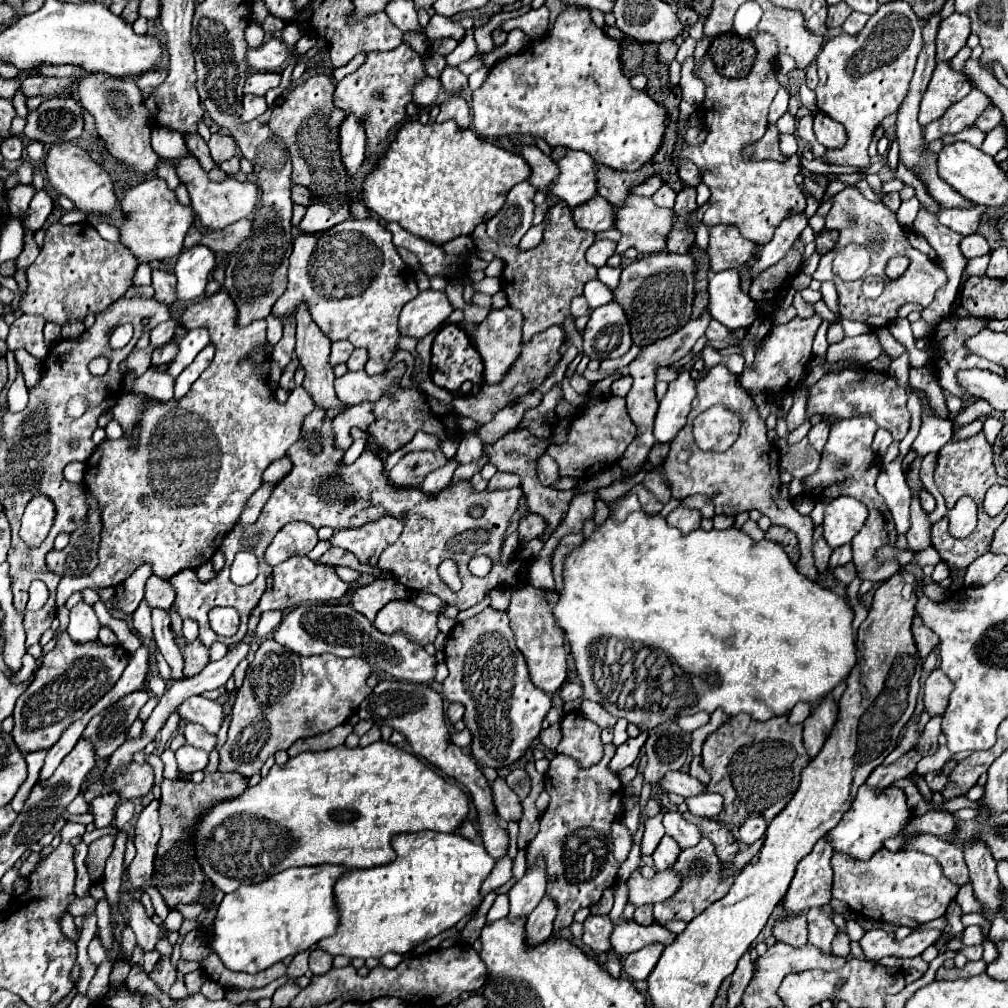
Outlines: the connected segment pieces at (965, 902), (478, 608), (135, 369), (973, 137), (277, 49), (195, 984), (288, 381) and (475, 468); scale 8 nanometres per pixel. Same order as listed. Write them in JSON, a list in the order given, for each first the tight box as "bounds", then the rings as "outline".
[{"bounds":[955,884,985,914],"outline":[[[965,884],[965,886],[961,886],[959,888],[959,892],[957,892],[957,896],[955,896],[955,902],[961,906],[961,910],[967,914],[967,912],[979,912],[979,914],[983,914],[985,910],[981,908],[981,904],[975,900],[975,896],[973,896],[973,888],[971,888],[971,884]]]},{"bounds":[456,592,490,622],"outline":[[[487,592],[485,598],[479,604],[476,604],[475,606],[467,609],[467,610],[460,611],[457,618],[456,618],[456,621],[463,622],[467,619],[479,614],[486,607],[488,607],[489,604],[490,604],[490,598],[489,598],[489,592]]]},{"bounds":[127,346,155,376],"outline":[[[147,346],[145,350],[133,350],[127,358],[129,372],[133,372],[135,376],[141,376],[145,372],[145,368],[149,368],[149,364],[151,364],[151,352],[153,350],[155,350],[153,346]]]},{"bounds":[942,126,986,148],"outline":[[[971,126],[971,128],[966,128],[963,132],[957,133],[955,135],[947,135],[942,138],[944,144],[952,144],[956,141],[966,141],[976,148],[980,148],[986,134],[979,130],[976,126]]]},{"bounds":[245,38,289,70],"outline":[[[277,38],[265,40],[259,48],[247,48],[245,64],[249,70],[275,70],[289,56],[287,46]]]},{"bounds":[185,970,205,994],"outline":[[[199,970],[185,974],[185,986],[187,986],[187,990],[189,990],[189,992],[193,992],[193,994],[195,994],[195,992],[199,992],[199,988],[201,988],[203,980],[205,980],[205,976],[203,976],[203,972],[199,972]]]},{"bounds":[279,364,297,390],"outline":[[[289,364],[289,368],[287,368],[287,370],[281,374],[281,378],[279,378],[279,388],[283,388],[283,390],[293,390],[293,388],[295,388],[295,384],[293,384],[295,368],[297,368],[297,364]]]},{"bounds":[450,456,487,485],"outline":[[[481,456],[477,464],[459,464],[459,466],[455,468],[450,484],[453,485],[459,480],[470,479],[475,473],[479,472],[482,469],[485,462],[487,462],[487,460],[485,460],[485,456]]]}]

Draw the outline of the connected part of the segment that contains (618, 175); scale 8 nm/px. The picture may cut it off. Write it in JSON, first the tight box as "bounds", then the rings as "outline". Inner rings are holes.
{"bounds":[597,164,651,206],"outline":[[[599,164],[599,174],[597,174],[599,196],[609,200],[613,206],[623,206],[625,200],[633,194],[631,190],[643,184],[643,180],[647,180],[649,176],[651,176],[649,164],[641,166],[637,172],[619,172]]]}

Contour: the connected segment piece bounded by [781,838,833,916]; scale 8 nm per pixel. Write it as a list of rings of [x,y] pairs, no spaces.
[[[821,838],[813,850],[797,864],[795,878],[781,902],[787,916],[829,904],[833,884],[833,870],[829,864],[831,856],[833,848],[829,848],[829,842]]]

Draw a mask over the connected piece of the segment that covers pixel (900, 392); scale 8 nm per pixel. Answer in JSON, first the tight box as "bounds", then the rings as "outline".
{"bounds":[809,369,911,440],"outline":[[[844,369],[841,372],[827,372],[819,382],[815,382],[809,390],[809,414],[815,410],[817,414],[853,418],[853,416],[871,416],[879,428],[887,428],[893,434],[893,440],[903,440],[909,430],[911,414],[907,410],[907,392],[903,386],[895,382],[895,378],[863,369]]]}

